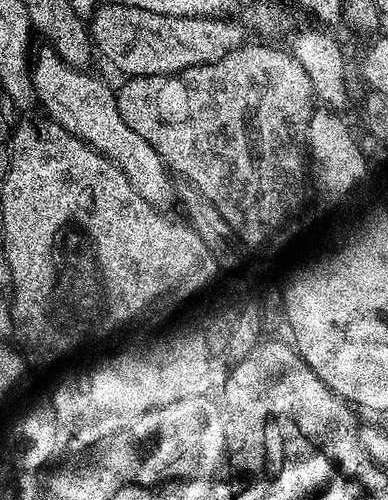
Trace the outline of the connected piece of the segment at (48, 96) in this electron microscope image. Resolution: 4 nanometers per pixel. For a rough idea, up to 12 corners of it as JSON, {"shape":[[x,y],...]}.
{"shape":[[35,49],[43,115],[100,152],[159,209],[169,169],[122,122],[113,89]]}

